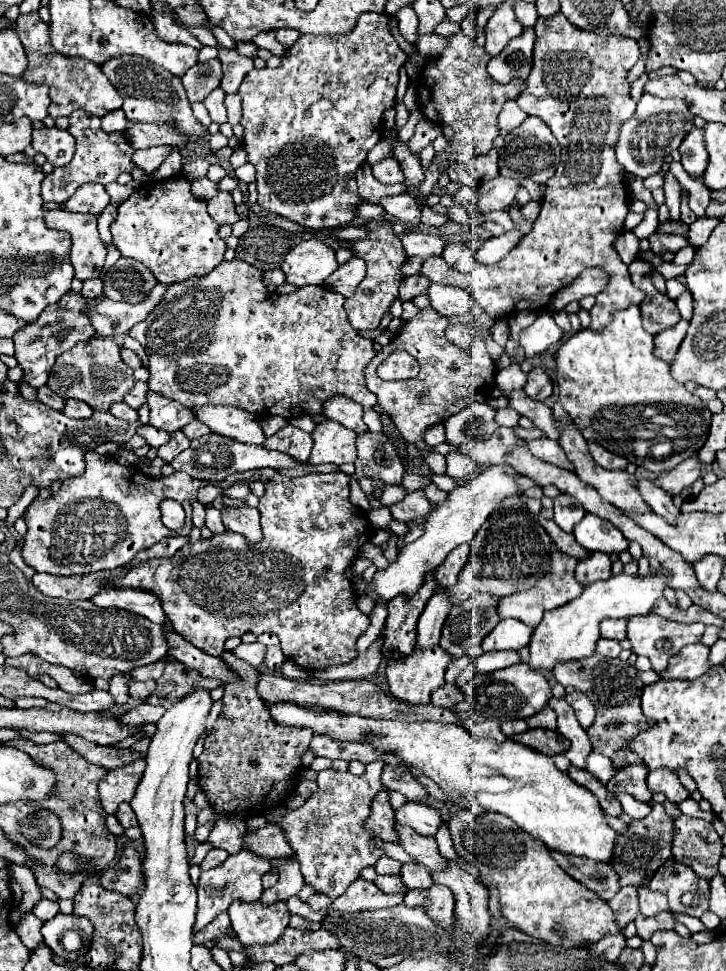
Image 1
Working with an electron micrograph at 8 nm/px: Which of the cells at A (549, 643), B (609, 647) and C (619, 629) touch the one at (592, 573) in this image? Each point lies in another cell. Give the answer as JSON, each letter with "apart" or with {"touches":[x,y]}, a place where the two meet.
{"A":{"touches":[598,580]},"B":"apart","C":"apart"}

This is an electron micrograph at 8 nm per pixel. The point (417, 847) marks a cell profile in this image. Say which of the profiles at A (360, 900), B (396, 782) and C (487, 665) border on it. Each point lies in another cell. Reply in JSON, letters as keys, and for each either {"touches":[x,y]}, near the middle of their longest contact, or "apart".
{"A":"apart","B":"apart","C":"apart"}

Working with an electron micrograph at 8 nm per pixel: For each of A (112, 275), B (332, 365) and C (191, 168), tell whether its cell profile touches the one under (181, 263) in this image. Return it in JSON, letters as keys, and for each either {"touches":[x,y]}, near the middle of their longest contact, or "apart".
{"A":{"touches":[143,264]},"B":{"touches":[197,276]},"C":{"touches":[186,177]}}

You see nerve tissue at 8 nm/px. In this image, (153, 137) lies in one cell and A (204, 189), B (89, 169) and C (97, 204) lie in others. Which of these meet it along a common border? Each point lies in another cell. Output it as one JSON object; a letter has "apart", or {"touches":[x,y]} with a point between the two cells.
{"A":"apart","B":{"touches":[128,141]},"C":"apart"}

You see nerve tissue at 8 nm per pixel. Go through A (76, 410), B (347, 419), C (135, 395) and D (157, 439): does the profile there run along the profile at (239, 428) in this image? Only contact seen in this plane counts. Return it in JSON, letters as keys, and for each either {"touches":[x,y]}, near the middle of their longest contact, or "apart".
{"A":"apart","B":"apart","C":"apart","D":"apart"}

